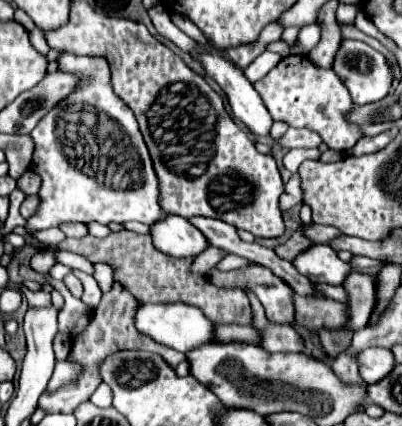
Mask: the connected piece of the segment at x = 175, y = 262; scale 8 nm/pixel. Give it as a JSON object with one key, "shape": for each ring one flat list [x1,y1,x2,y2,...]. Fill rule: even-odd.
{"shape":[[111,231,107,237,97,239,85,235,81,239,63,239,57,243,57,249,65,249,71,253,79,253,87,257,91,263,107,263,113,267,113,279,121,283,137,301,181,301,199,307,205,317,213,323,239,323,251,325,253,311,247,295,241,289,223,289,207,281,207,275,193,273,191,263,195,257,171,257,157,251,151,245,149,235,139,235,133,231]]}

